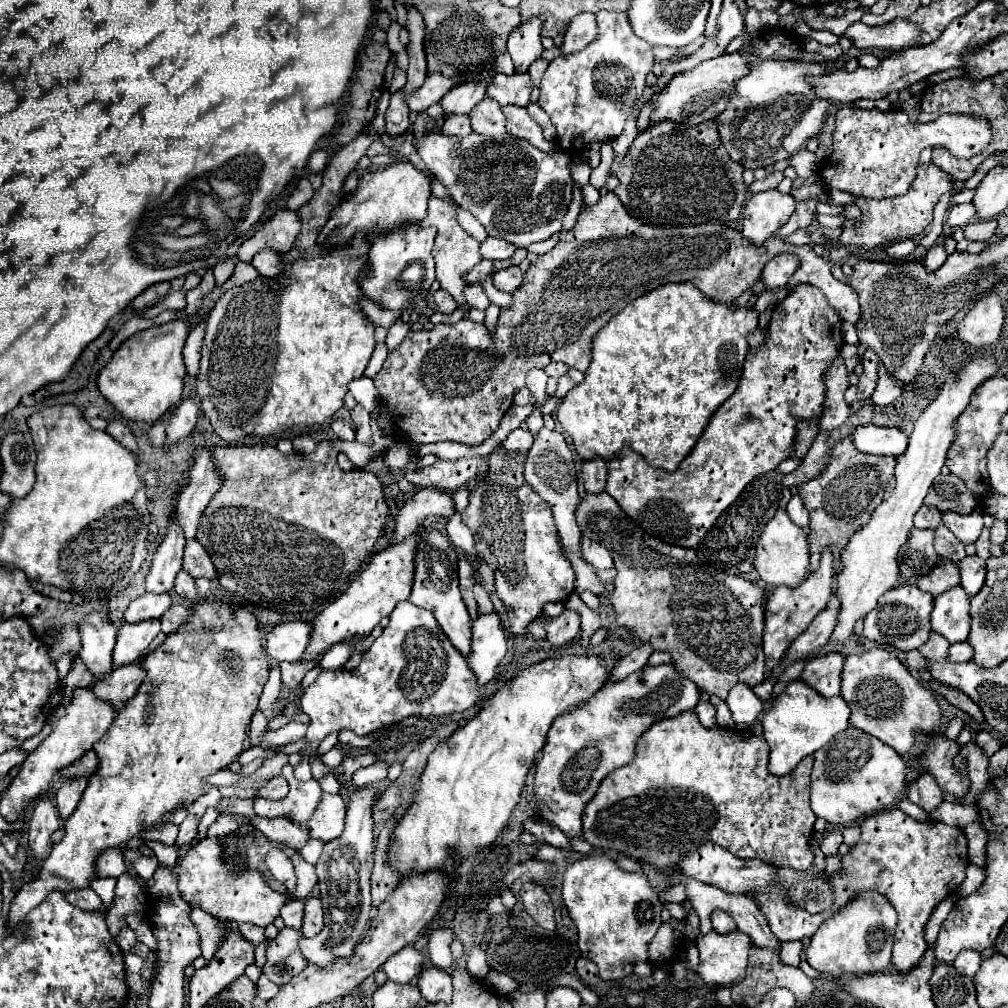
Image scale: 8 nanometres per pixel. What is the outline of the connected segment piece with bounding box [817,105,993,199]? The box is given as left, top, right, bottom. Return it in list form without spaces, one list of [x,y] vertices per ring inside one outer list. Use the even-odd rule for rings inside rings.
[[[841,107],[835,115],[833,129],[833,151],[825,159],[825,165],[817,169],[821,183],[829,189],[851,191],[857,197],[883,199],[905,195],[915,179],[919,165],[919,153],[925,147],[943,145],[955,157],[969,159],[987,149],[993,133],[987,119],[969,115],[941,115],[929,123],[913,125],[901,109],[859,109]]]

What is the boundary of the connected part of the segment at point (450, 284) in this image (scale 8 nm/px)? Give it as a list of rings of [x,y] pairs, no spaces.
[[[431,197],[429,199],[429,213],[419,225],[437,229],[437,239],[435,239],[435,247],[433,247],[433,257],[435,257],[435,265],[437,265],[437,281],[441,283],[441,289],[449,291],[453,295],[453,299],[459,305],[463,305],[465,303],[463,287],[467,285],[463,281],[463,275],[467,271],[471,271],[481,261],[481,255],[479,255],[479,241],[475,241],[471,235],[467,235],[463,231],[463,227],[457,223],[455,215],[457,215],[455,207],[449,201]]]

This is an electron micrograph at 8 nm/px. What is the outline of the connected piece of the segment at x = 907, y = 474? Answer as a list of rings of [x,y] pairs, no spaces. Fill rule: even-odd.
[[[977,355],[965,363],[957,375],[951,375],[949,381],[943,383],[939,395],[927,405],[921,417],[913,423],[913,431],[909,433],[909,447],[903,455],[897,457],[895,465],[895,491],[889,499],[885,499],[871,515],[871,521],[859,529],[849,545],[841,553],[843,571],[837,577],[837,597],[841,599],[841,613],[839,623],[829,639],[829,643],[843,643],[853,633],[853,625],[857,619],[865,617],[869,611],[877,607],[877,599],[899,585],[899,565],[897,553],[905,545],[911,529],[913,529],[913,515],[923,505],[923,499],[933,485],[933,479],[941,473],[945,463],[945,455],[955,439],[955,421],[967,409],[973,391],[989,377],[997,375],[999,365],[993,355]],[[983,367],[987,369],[983,373]]]

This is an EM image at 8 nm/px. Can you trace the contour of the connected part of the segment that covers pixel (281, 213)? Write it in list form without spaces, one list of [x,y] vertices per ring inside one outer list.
[[[279,209],[275,213],[275,217],[271,221],[267,221],[251,239],[247,239],[239,251],[237,251],[237,259],[251,263],[251,259],[259,253],[259,251],[277,251],[277,253],[287,253],[299,233],[299,215],[297,211],[287,211],[287,209]]]

